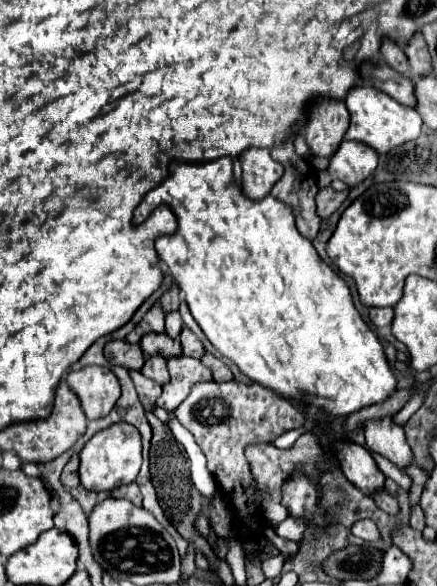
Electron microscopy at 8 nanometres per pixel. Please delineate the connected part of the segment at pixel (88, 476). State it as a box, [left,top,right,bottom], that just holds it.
[79,423,141,491]

